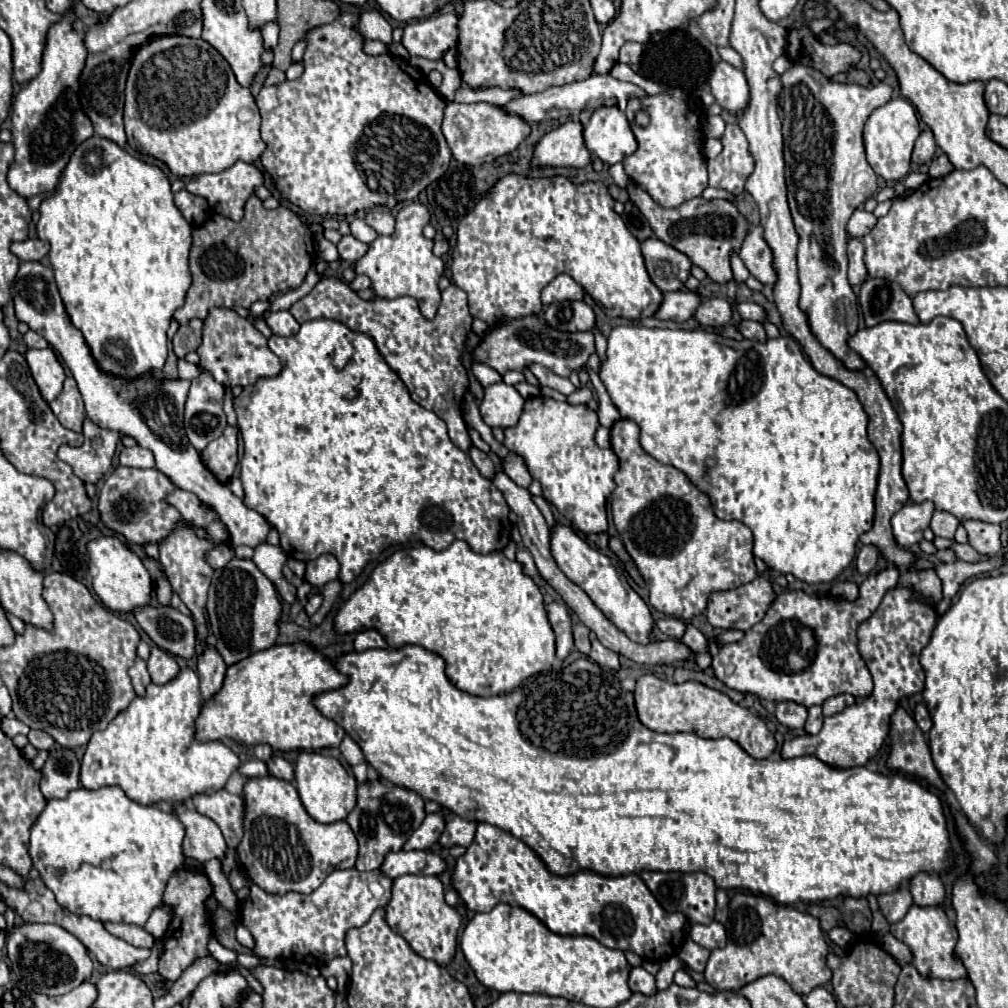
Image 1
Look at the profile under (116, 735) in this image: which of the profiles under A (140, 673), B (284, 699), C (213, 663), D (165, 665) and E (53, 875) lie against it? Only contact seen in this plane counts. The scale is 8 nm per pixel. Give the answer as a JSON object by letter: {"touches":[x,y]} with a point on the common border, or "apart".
{"A":{"touches":[145,691]},"B":{"touches":[195,731]},"C":{"touches":[198,685]},"D":{"touches":[168,680]},"E":{"touches":[121,790]}}

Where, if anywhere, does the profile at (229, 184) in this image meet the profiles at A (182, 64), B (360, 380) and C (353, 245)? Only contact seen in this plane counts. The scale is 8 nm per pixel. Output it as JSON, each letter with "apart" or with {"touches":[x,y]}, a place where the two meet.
{"A":{"touches":[224,168]},"B":"apart","C":"apart"}

